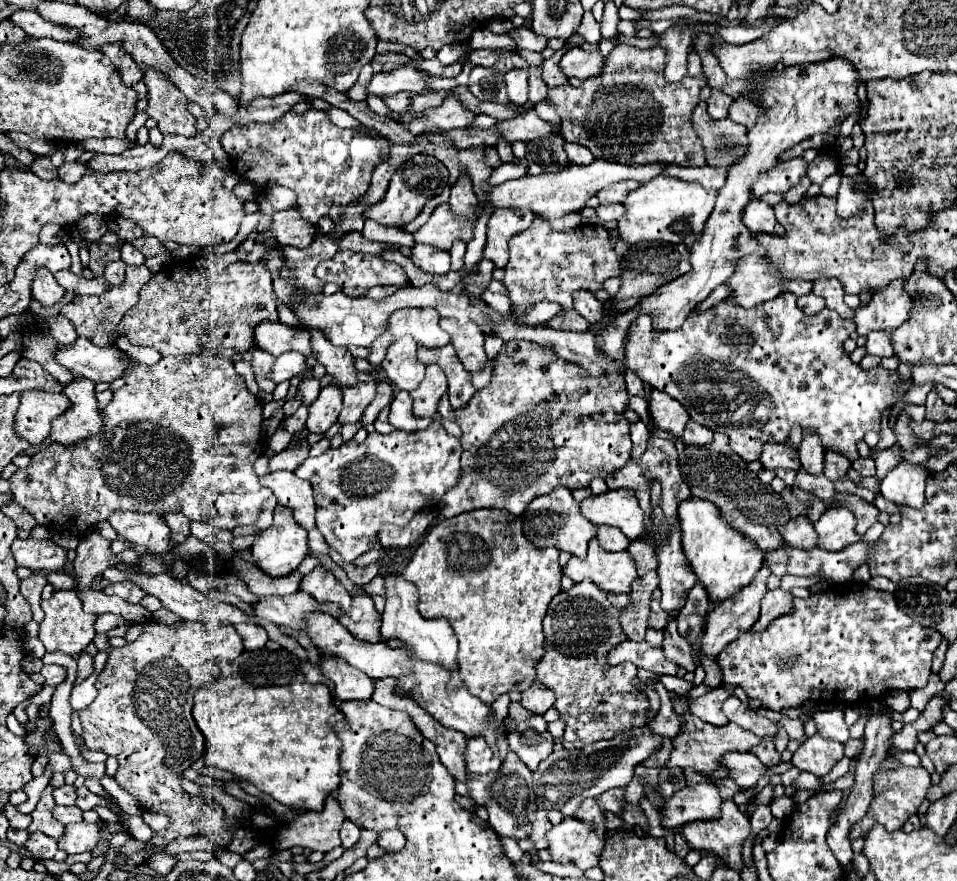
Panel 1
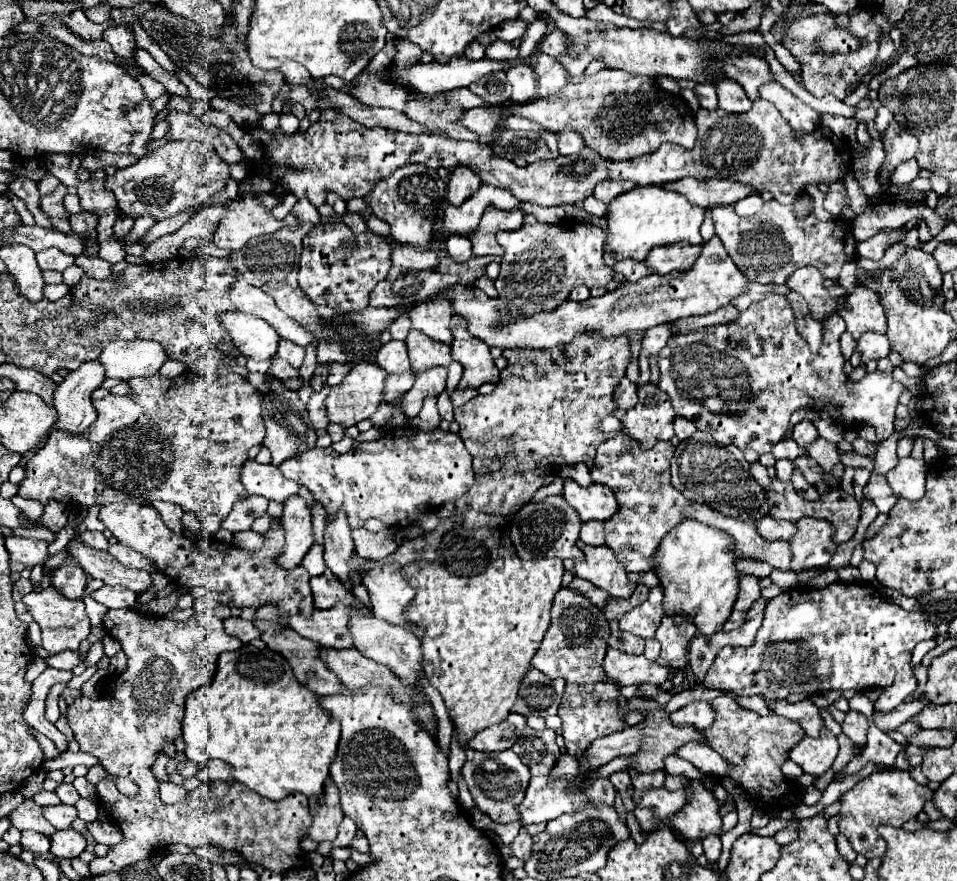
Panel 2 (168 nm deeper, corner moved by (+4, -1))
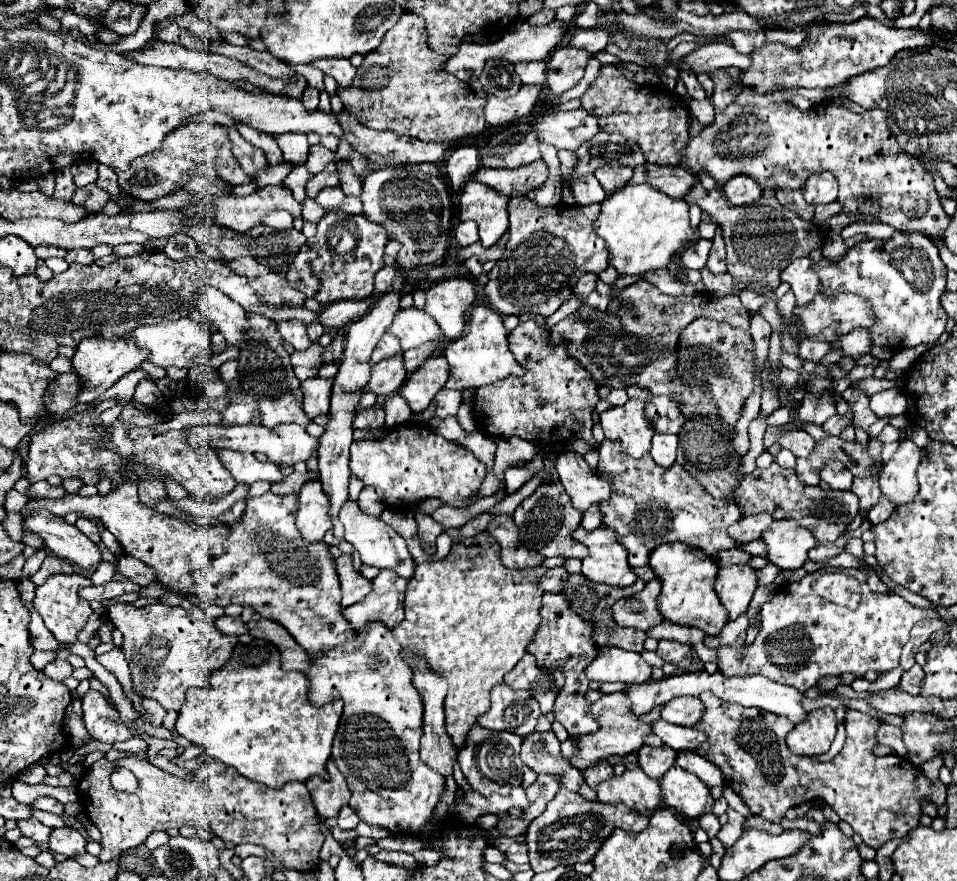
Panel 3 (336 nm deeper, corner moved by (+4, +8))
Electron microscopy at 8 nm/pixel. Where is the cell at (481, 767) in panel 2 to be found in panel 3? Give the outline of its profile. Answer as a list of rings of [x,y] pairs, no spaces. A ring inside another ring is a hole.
[[[473,726],[467,734],[465,746],[459,750],[459,766],[471,788],[483,796],[489,796],[493,792],[509,792],[511,786],[519,786],[523,778],[519,758],[521,740],[521,736],[511,732],[493,732],[489,728]]]

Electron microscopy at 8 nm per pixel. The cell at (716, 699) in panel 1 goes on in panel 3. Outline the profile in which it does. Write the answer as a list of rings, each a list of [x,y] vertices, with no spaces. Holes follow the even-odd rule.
[[[677,698],[669,704],[663,706],[661,710],[661,718],[669,724],[677,724],[677,726],[693,726],[703,712],[703,704],[699,698]]]

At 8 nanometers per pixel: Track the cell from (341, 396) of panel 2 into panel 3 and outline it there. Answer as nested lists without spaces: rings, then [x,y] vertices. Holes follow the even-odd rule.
[[[397,352],[397,356],[389,356],[389,360],[381,360],[371,368],[371,380],[365,388],[365,392],[373,392],[377,396],[393,394],[401,388],[401,384],[407,378],[403,360],[403,352]]]

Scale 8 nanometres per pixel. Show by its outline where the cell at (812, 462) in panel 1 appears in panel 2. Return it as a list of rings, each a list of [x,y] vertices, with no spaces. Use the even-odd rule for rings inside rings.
[[[801,421],[801,423],[795,425],[791,437],[797,441],[797,445],[805,447],[805,445],[811,445],[819,437],[819,433],[817,433],[817,429],[811,421]]]

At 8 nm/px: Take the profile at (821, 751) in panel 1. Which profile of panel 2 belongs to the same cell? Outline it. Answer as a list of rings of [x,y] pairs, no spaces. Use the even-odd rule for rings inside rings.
[[[823,727],[821,735],[817,739],[803,737],[791,751],[789,759],[795,761],[805,773],[809,775],[823,775],[831,769],[835,757],[837,757],[837,739],[835,735]]]

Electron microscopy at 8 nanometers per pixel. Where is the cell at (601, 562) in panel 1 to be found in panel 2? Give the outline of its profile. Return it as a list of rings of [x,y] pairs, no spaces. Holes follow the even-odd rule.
[[[581,545],[585,553],[583,561],[575,561],[575,577],[593,583],[599,589],[605,589],[611,597],[631,597],[635,583],[629,579],[625,565],[617,561],[615,553],[607,547]]]

